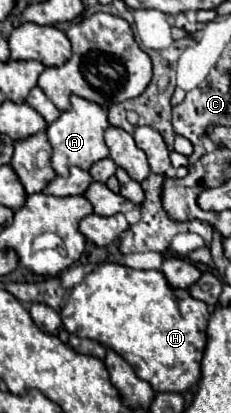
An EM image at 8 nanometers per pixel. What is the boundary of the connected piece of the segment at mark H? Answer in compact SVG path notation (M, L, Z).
M104 263L96 271L84 277L84 281L72 287L66 305L60 311L62 325L68 333L90 337L108 349L120 353L136 371L136 375L152 385L154 391L184 393L200 381L200 361L208 343L208 307L194 299L186 289L174 289L164 279L162 271L136 271L116 263Z

